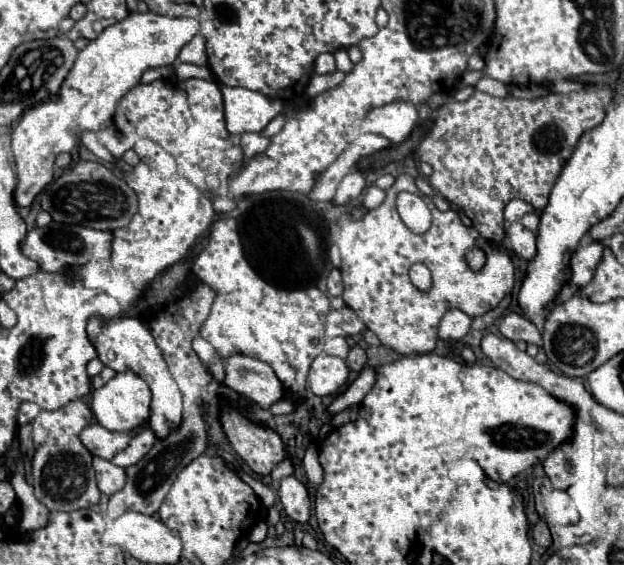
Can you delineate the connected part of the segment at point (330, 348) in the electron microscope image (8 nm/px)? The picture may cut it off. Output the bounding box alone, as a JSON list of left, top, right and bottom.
[325,337,349,359]

